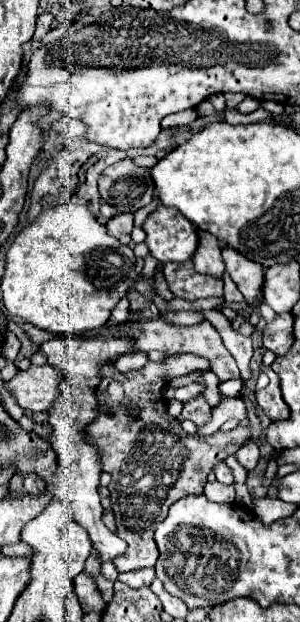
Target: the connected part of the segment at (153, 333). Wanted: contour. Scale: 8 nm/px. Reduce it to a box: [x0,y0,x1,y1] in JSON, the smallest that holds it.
[119,319,239,381]

